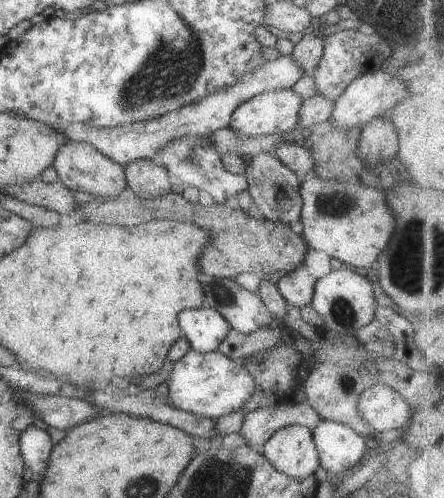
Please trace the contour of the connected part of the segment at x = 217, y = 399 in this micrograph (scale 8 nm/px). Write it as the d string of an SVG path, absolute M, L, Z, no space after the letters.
M191 348L180 360L169 368L167 387L170 402L179 409L217 420L224 415L240 411L242 405L254 394L254 377L243 362L230 359L218 349L199 353Z

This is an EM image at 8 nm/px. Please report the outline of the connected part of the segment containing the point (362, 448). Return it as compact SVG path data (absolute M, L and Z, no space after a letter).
M321 419L313 428L319 461L330 477L349 476L362 463L369 440L349 426Z

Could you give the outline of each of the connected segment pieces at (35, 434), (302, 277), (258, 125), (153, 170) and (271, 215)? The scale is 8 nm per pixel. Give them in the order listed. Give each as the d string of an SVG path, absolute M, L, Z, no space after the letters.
M30 425L20 433L20 448L24 462L30 467L34 478L38 478L40 482L53 446L50 435L43 428Z
M300 265L290 274L281 277L276 284L280 294L289 304L300 307L311 304L315 289L314 280L302 268L306 268L306 266Z
M291 88L269 90L242 101L242 104L234 109L228 128L245 137L280 134L300 125L298 113L301 104L302 98Z
M136 159L125 166L128 186L141 199L155 199L171 192L168 170L156 159Z
M260 153L251 158L247 167L247 183L249 194L255 201L258 214L269 221L280 221L291 225L301 220L301 183L298 182L296 173L282 163L275 154Z

